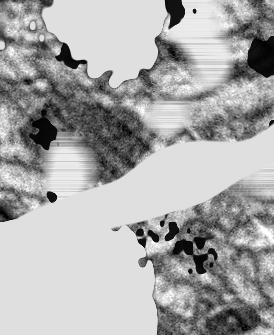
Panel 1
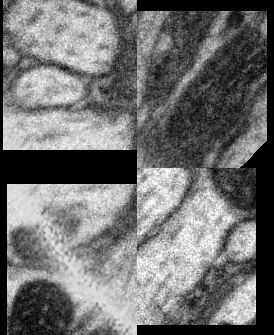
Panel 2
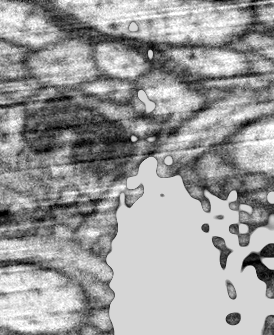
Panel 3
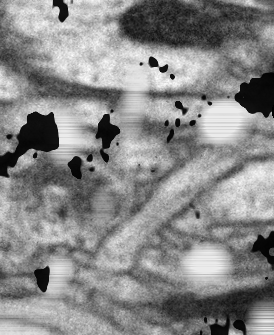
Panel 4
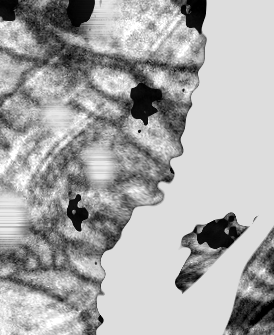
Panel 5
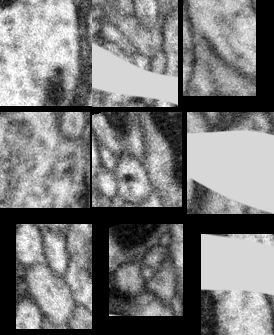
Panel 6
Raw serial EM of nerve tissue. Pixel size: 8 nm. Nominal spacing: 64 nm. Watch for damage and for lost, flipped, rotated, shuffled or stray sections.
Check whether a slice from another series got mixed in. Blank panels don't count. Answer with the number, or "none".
2

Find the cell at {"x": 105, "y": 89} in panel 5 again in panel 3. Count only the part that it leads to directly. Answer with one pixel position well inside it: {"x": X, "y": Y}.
{"x": 117, "y": 60}

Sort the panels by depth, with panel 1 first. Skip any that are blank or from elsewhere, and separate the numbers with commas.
1, 3, 4, 6, 5

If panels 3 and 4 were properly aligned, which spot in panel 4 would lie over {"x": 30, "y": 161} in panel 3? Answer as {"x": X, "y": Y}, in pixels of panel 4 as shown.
{"x": 20, "y": 219}

